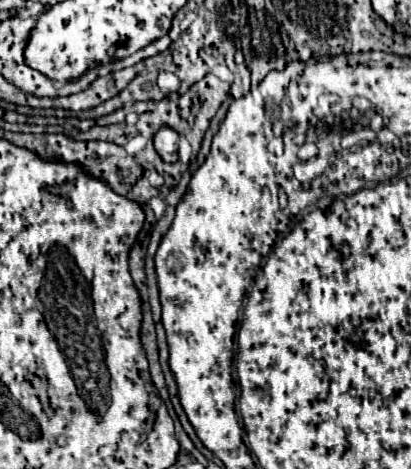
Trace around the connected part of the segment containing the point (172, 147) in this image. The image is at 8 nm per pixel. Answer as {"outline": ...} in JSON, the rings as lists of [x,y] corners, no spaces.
{"outline":[[[161,127],[157,133],[155,133],[155,149],[157,153],[161,155],[163,161],[167,163],[175,163],[179,159],[177,155],[177,149],[179,149],[179,133],[171,127]]]}

